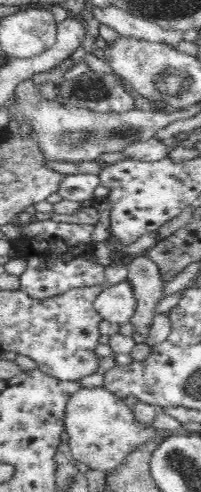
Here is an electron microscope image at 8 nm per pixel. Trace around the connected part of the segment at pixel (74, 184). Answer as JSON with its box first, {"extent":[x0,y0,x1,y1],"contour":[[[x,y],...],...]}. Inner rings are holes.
{"extent":[58,174,101,207],"contour":[[[94,174],[66,175],[58,195],[62,200],[76,202],[84,207],[93,207],[96,200],[95,191],[99,186],[101,186],[100,178]]]}

